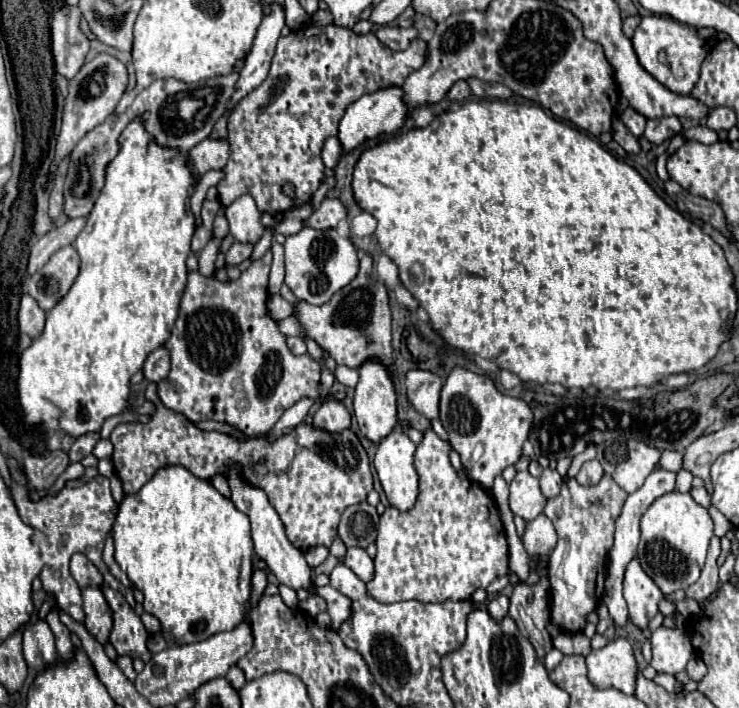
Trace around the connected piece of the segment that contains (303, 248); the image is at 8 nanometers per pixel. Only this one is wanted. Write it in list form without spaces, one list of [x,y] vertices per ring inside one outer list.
[[[305,226],[301,232],[287,236],[285,240],[285,284],[291,292],[313,306],[321,306],[329,302],[329,298],[345,288],[359,270],[359,258],[353,242],[349,238],[341,238],[335,228],[315,230]]]

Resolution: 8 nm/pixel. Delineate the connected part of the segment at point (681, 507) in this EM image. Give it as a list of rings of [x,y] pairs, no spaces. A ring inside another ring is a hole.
[[[667,492],[659,496],[641,516],[641,542],[637,558],[645,574],[657,582],[663,594],[675,592],[679,588],[685,590],[699,578],[711,536],[713,520],[709,512],[693,502],[689,492]]]

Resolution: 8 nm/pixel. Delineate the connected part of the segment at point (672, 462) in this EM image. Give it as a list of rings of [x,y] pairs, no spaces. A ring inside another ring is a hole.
[[[665,450],[663,456],[661,456],[661,462],[659,466],[665,468],[665,470],[671,470],[671,472],[679,472],[683,466],[681,466],[681,458],[683,458],[683,452],[675,452],[675,450]]]

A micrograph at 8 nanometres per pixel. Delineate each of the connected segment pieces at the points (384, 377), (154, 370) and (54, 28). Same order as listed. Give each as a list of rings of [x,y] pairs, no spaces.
[[[369,358],[359,366],[359,382],[355,386],[353,408],[355,408],[353,412],[359,430],[375,444],[381,442],[397,424],[397,394],[395,394],[391,370],[379,358]]]
[[[157,348],[151,352],[143,364],[143,376],[149,382],[161,382],[169,374],[169,352],[165,348]]]
[[[63,4],[51,18],[51,50],[57,74],[71,80],[91,50],[89,36],[81,30],[79,6]]]

